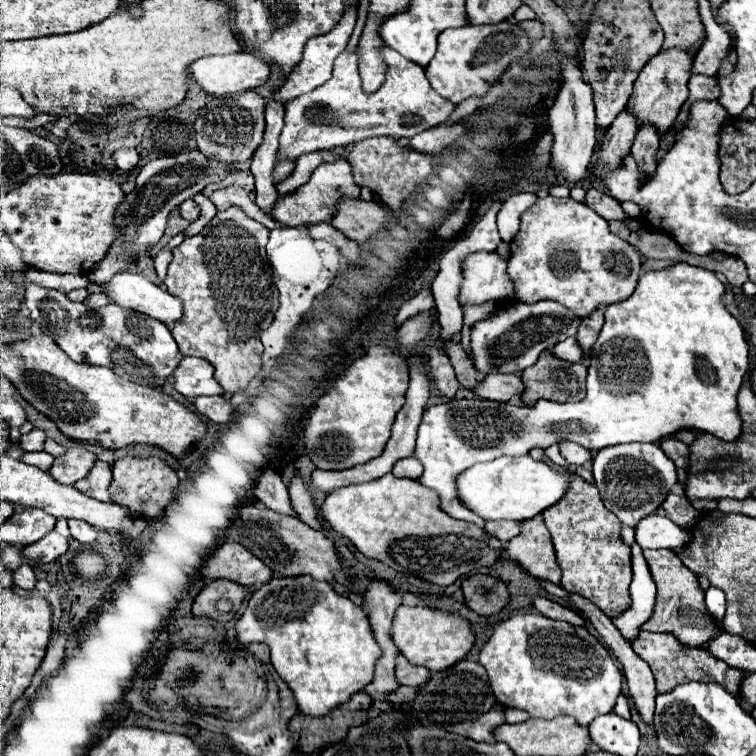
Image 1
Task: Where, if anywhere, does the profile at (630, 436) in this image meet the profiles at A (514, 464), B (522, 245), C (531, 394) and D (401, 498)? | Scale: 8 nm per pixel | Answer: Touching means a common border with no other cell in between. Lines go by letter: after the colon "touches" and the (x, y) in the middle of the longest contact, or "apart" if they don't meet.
A: touches (470, 466)
B: touches (628, 296)
C: touches (567, 401)
D: touches (443, 510)

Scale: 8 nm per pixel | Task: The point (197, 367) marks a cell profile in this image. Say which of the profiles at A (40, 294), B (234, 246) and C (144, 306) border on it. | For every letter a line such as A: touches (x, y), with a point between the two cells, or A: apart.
A: touches (177, 365)
B: touches (211, 366)
C: apart

